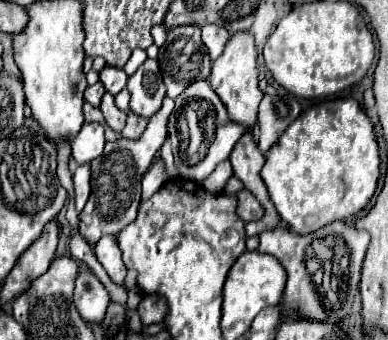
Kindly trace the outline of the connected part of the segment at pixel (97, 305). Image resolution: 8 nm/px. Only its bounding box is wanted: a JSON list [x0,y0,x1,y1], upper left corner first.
[73,269,109,323]

